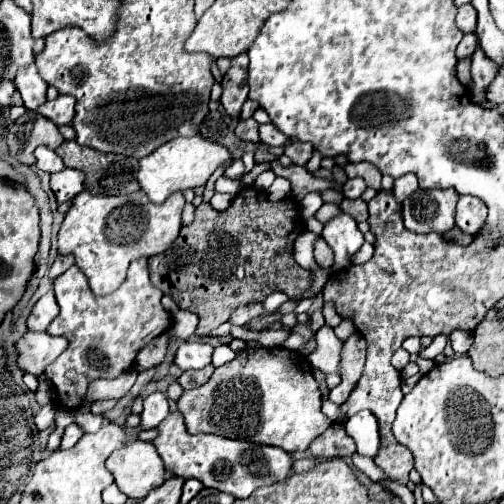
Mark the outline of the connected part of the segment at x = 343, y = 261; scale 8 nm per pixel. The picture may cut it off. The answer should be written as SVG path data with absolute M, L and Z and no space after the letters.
M339 214L325 224L323 240L335 252L335 262L331 270L339 272L347 266L353 266L353 256L363 244L363 234L359 232L357 222L349 214Z

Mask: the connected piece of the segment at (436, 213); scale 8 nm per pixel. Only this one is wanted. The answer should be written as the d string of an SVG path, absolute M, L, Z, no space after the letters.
M415 190L401 204L405 228L415 234L443 234L455 226L455 204L459 194L447 190Z

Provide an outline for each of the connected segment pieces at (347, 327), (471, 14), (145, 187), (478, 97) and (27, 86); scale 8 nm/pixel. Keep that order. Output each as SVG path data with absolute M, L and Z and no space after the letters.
M341 318L341 324L335 328L335 334L341 338L341 340L347 340L351 334L355 334L357 328L353 324L351 318Z
M471 4L459 6L459 12L457 12L457 28L461 32L473 32L475 30L475 22L477 22L477 12L473 10L473 6Z
M199 134L189 136L189 138L181 136L181 138L175 138L171 142L165 142L155 152L151 152L149 156L139 160L137 182L153 204L161 204L161 202L165 202L165 198L169 194L173 194L177 190L203 186L209 180L209 176L229 158L231 158L231 154L221 144L209 142L209 140L201 138Z
M477 46L475 54L473 54L473 64L471 64L471 78L473 78L473 100L477 106L483 106L487 104L487 98L485 98L485 90L487 86L495 80L497 76L497 66L493 62L489 62L489 58L485 58L481 46Z
M29 66L29 70L21 70L21 74L17 74L15 78L15 86L21 92L27 110L37 110L47 102L47 82L37 74L35 66Z

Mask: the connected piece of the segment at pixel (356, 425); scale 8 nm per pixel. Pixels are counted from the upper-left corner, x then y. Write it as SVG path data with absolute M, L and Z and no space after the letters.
M361 410L345 422L345 430L357 446L357 454L375 460L379 452L379 424L369 410Z

